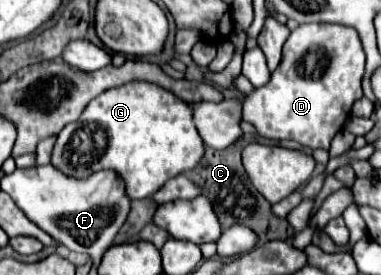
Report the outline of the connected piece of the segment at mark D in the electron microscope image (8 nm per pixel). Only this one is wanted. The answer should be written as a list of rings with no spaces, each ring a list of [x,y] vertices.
[[[301,24],[297,30],[293,30],[283,46],[283,60],[281,64],[277,66],[277,70],[271,74],[271,80],[257,88],[253,94],[247,96],[247,102],[243,104],[243,120],[251,122],[255,128],[257,128],[257,134],[263,136],[263,138],[271,138],[271,140],[295,140],[303,146],[309,146],[313,150],[321,148],[321,150],[329,150],[329,144],[333,140],[333,136],[343,128],[343,122],[347,120],[349,112],[351,112],[351,106],[355,100],[359,100],[363,96],[363,88],[361,88],[361,82],[363,82],[363,74],[365,74],[365,50],[363,50],[363,44],[361,44],[361,38],[357,34],[355,28],[351,26],[341,26],[341,24]]]

